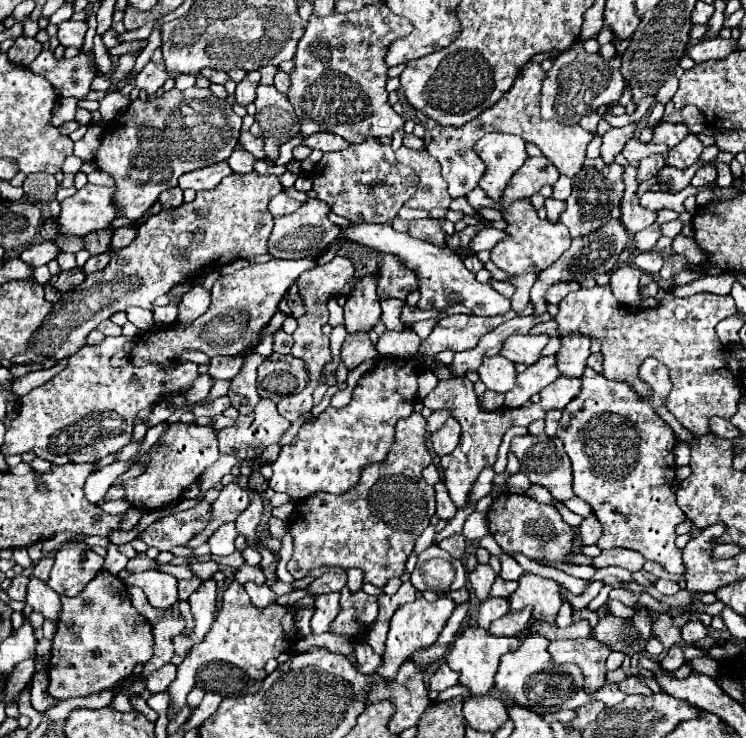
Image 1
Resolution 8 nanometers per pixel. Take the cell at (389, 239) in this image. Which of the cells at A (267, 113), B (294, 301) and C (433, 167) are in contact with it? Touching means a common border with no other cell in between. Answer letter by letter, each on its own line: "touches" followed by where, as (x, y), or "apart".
A: apart
B: apart
C: apart

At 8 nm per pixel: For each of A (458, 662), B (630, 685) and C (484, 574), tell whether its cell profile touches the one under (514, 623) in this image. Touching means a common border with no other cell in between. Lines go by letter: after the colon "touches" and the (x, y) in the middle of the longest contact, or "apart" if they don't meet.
A: touches (500, 635)
B: apart
C: apart

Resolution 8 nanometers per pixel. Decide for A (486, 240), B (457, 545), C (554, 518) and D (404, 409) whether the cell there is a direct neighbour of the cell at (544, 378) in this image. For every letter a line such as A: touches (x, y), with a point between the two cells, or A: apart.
A: apart
B: apart
C: apart
D: apart

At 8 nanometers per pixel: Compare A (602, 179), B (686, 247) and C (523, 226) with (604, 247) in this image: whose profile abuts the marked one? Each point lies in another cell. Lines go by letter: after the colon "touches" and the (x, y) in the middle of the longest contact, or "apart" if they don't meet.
A: touches (597, 229)
B: apart
C: touches (557, 259)

